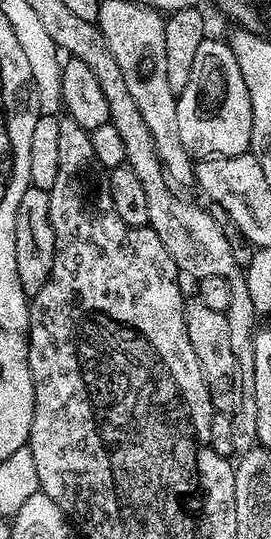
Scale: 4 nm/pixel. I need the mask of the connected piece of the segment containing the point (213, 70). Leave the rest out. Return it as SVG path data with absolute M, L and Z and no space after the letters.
M205 37L202 45L198 45L198 53L194 57L194 69L190 69L190 81L186 81L186 89L176 100L178 109L178 137L182 137L182 145L188 154L197 160L223 157L226 155L243 155L250 148L252 132L252 110L250 109L250 93L246 89L246 81L242 77L242 69L238 69L238 61L234 61L234 53L227 42Z

